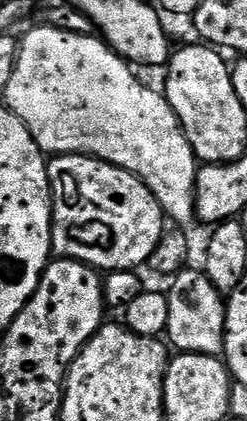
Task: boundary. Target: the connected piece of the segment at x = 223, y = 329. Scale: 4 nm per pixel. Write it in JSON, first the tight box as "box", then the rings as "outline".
{"box":[165,269,227,355],"outline":[[[184,269],[174,276],[171,291],[166,292],[169,301],[169,325],[165,332],[170,346],[179,353],[193,355],[224,354],[223,342],[227,336],[227,304],[221,292],[211,283],[202,270]]]}

